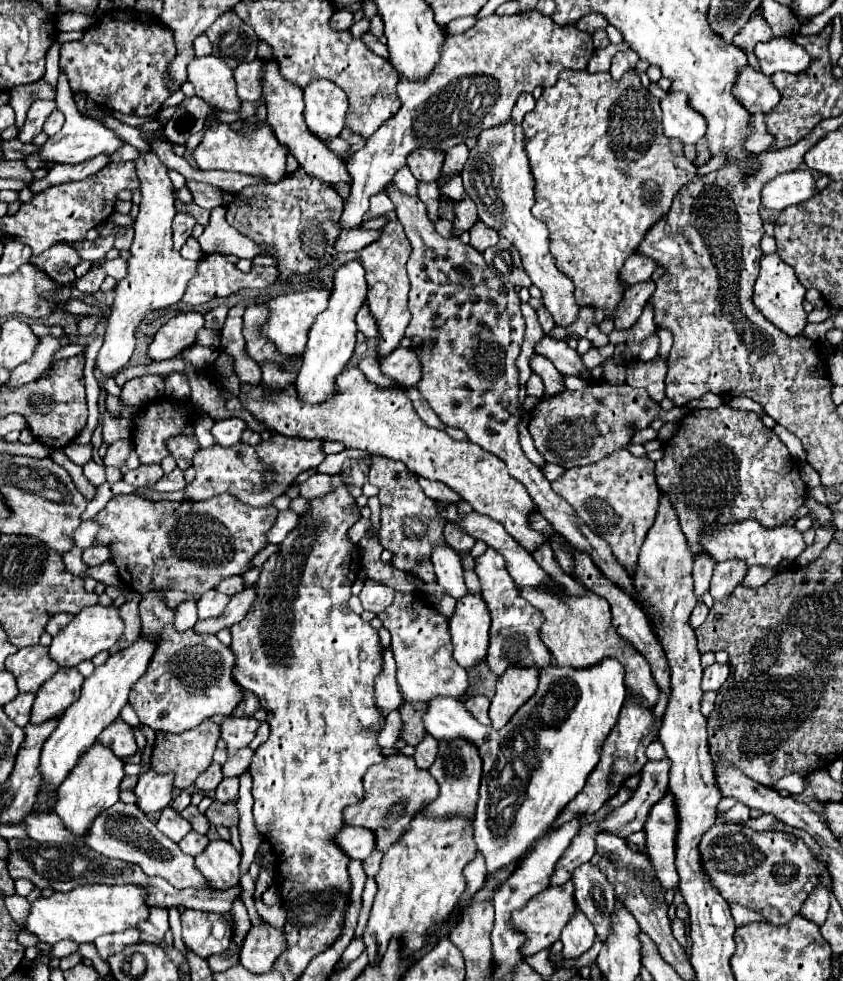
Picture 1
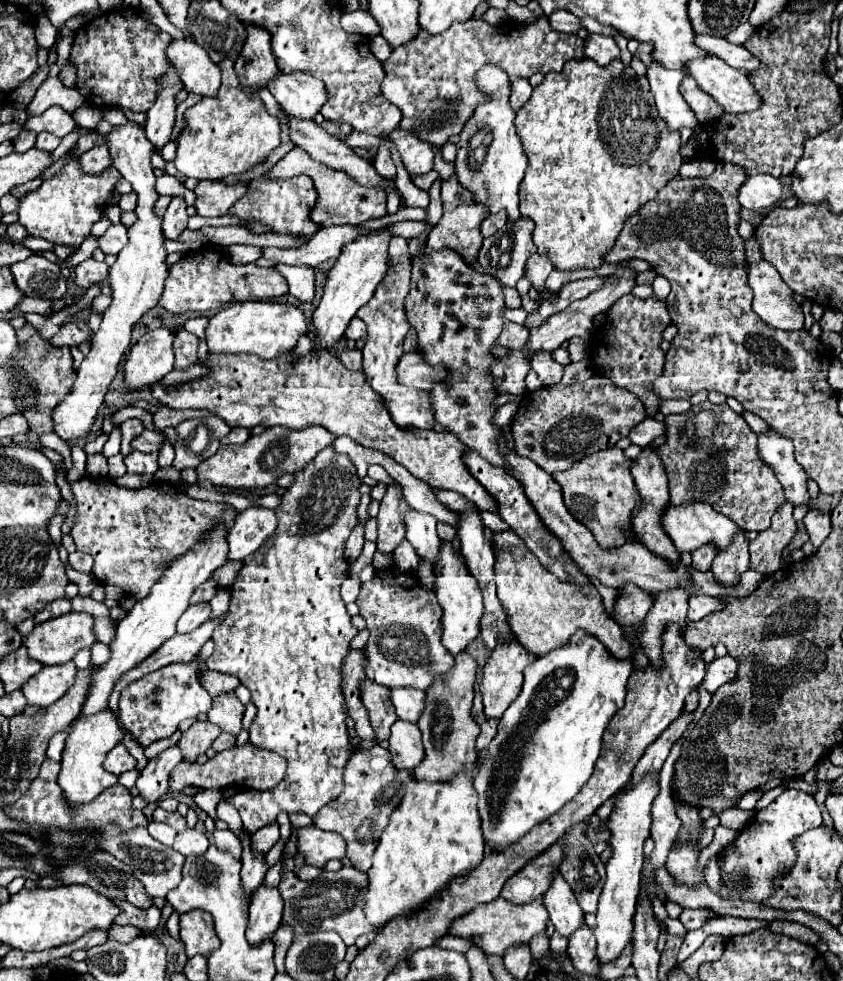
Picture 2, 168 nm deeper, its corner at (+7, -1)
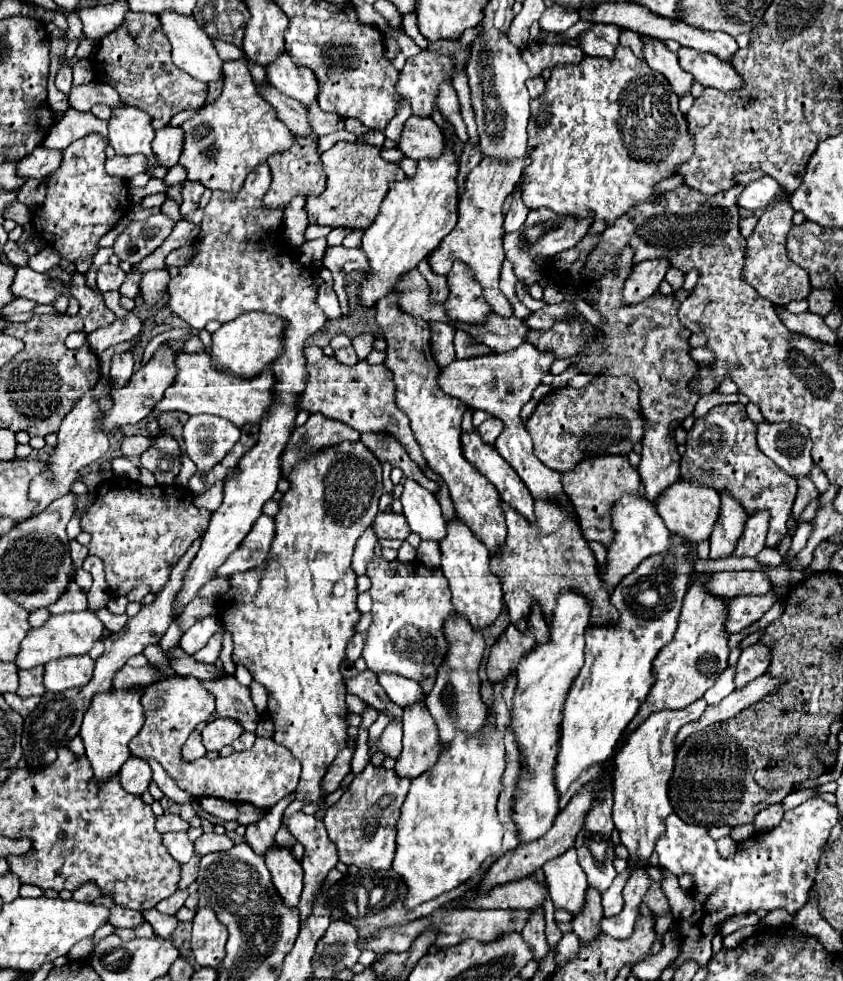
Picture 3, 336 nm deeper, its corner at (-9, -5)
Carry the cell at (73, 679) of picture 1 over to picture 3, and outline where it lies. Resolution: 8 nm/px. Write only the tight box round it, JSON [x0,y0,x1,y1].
[44,655,94,691]

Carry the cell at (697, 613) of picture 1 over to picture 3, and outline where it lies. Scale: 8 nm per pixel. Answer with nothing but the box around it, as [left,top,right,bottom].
[728,593,776,633]

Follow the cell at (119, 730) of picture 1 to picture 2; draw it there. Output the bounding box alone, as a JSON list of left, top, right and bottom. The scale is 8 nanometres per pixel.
[104,743,136,775]

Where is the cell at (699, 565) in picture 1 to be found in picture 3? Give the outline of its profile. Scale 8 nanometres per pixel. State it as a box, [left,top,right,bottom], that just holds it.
[710,491,748,559]

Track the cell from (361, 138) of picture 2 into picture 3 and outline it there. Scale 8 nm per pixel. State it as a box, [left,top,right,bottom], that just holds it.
[306,103,344,137]

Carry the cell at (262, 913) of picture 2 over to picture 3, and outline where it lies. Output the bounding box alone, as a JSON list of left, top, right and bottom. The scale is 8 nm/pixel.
[266,845,302,907]

